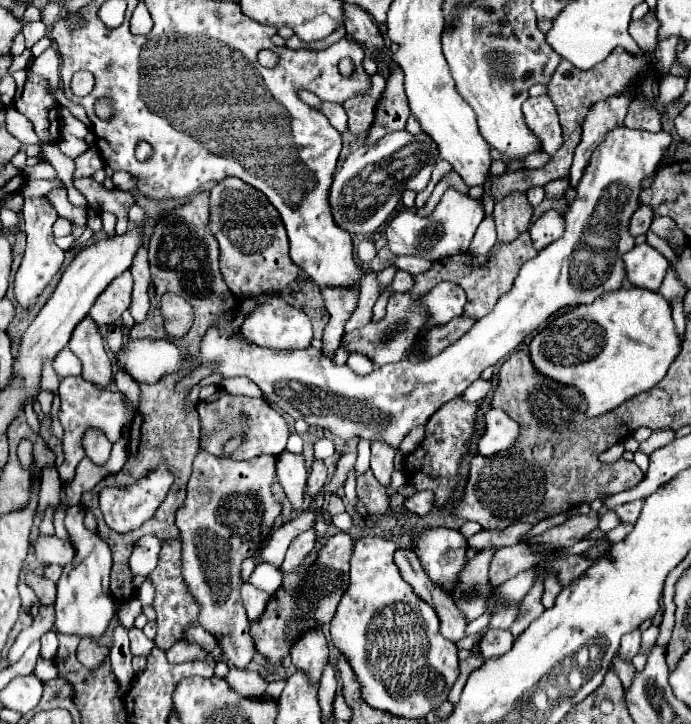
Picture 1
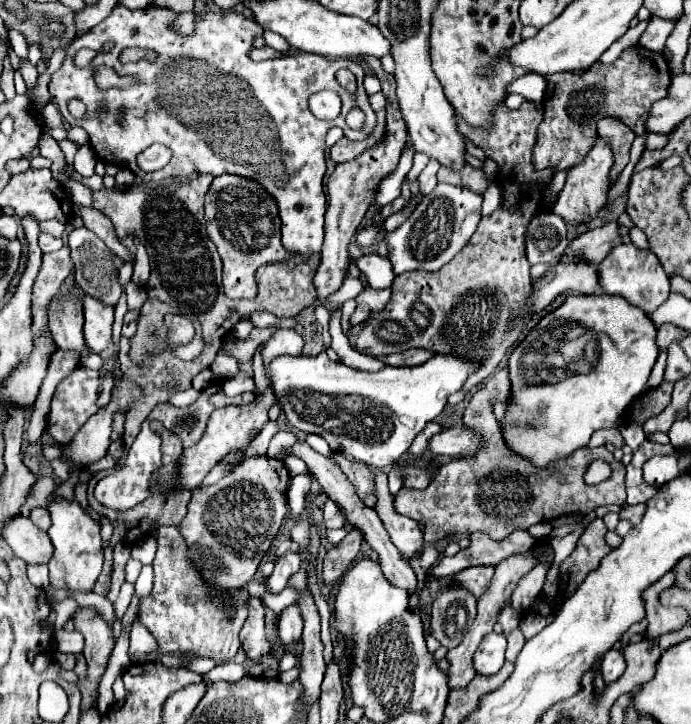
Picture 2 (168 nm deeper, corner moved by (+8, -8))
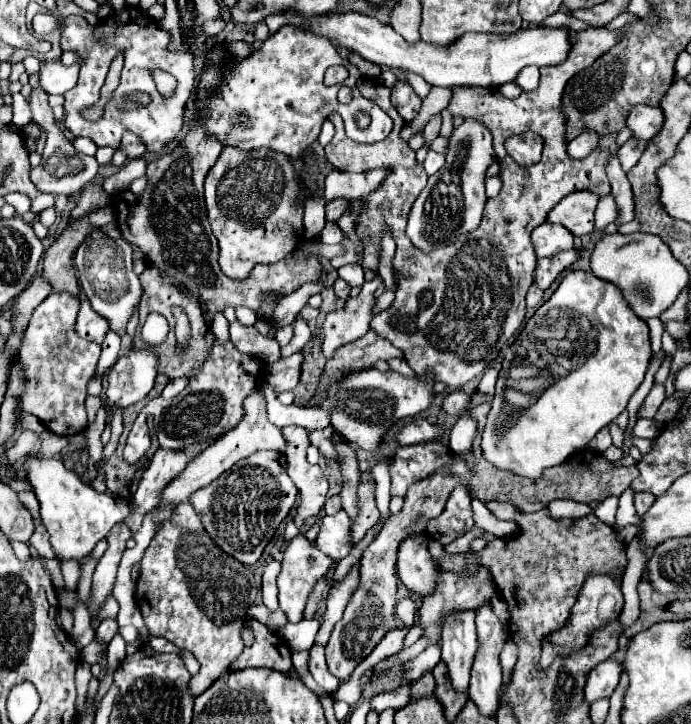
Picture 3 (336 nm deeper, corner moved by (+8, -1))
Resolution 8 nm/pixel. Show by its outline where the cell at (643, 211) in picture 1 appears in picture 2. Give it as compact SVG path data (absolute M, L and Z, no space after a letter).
M611 220L603 224L601 228L587 230L585 234L577 236L565 256L561 260L571 260L571 256L583 256L585 260L591 260L591 264L599 264L601 260L607 258L611 248L621 244L621 234L619 234L619 222Z

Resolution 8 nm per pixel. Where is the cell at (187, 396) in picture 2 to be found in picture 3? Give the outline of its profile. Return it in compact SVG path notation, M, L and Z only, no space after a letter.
M181 377L181 379L171 379L171 381L165 385L165 389L163 389L161 395L163 395L165 399L171 399L171 397L179 395L185 387L187 387L187 379L185 379L185 377Z

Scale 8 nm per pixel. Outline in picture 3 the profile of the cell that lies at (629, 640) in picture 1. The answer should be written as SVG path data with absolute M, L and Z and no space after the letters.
M613 659L599 663L587 677L587 683L585 683L585 689L583 689L585 701L593 703L597 699L611 697L611 693L615 691L617 683L619 683L621 671L623 671L621 663L617 663Z

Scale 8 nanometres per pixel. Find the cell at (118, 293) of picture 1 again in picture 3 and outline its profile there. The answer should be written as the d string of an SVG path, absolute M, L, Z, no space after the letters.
M87 299L81 303L75 329L77 329L79 337L83 337L87 341L95 341L95 343L103 343L105 335L109 333L107 321L103 317L99 317L99 313L95 313L91 309L91 305L89 305Z

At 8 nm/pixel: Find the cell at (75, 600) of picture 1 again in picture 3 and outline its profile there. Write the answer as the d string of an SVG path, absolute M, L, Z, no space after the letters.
M29 455L29 459L23 463L23 469L25 479L41 505L41 519L51 535L51 545L59 561L81 561L117 521L123 521L129 515L129 503L123 497L97 493L91 485L83 483L75 471L69 471L61 459L39 459L37 455Z

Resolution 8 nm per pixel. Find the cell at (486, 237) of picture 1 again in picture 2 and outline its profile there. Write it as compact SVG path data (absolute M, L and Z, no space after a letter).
M497 182L489 184L489 188L483 192L483 216L491 214L501 206L501 186Z

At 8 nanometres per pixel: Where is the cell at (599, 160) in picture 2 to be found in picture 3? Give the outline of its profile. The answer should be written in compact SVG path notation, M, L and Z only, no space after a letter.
M571 193L565 197L551 213L547 215L547 223L559 223L569 229L573 235L583 237L593 233L593 213L599 197L591 197L591 193Z

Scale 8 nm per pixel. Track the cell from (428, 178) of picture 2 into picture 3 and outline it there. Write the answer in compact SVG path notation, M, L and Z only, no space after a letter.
M429 149L427 157L425 157L425 163L423 163L423 167L425 167L427 175L433 175L433 173L437 173L437 171L443 167L443 163L445 163L445 155L441 155L441 153L435 153L435 151L431 151L431 149Z

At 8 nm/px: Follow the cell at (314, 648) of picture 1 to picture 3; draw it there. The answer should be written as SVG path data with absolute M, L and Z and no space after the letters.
M299 525L299 533L295 535L295 539L285 549L281 573L277 577L279 605L281 605L281 609L285 611L285 615L291 623L297 623L297 621L303 619L303 605L305 605L315 581L319 581L319 577L323 577L331 565L333 565L333 559L329 555L325 555L323 551L319 551L317 545L305 537L303 527Z

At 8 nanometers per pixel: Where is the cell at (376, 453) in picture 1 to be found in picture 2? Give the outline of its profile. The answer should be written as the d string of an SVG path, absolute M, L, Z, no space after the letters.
M377 472L375 474L375 490L377 490L377 504L375 512L379 514L385 530L391 536L391 542L399 548L399 552L411 560L415 554L423 550L423 534L417 528L417 522L401 516L393 508L393 496L387 488L387 474Z

